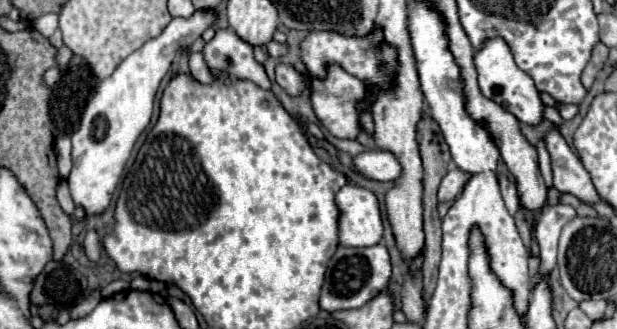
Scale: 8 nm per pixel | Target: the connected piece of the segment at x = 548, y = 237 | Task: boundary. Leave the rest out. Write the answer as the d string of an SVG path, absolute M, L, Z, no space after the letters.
M556 204L556 206L546 206L538 216L536 216L536 238L540 242L540 262L542 262L542 272L552 272L556 266L556 254L558 254L558 238L564 228L572 218L576 218L576 212L572 206L566 204Z

